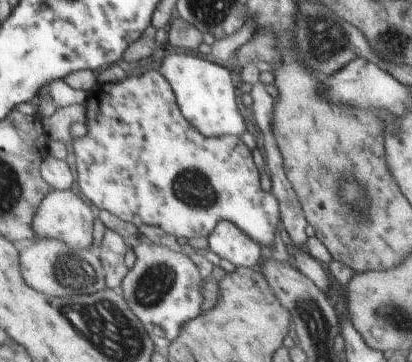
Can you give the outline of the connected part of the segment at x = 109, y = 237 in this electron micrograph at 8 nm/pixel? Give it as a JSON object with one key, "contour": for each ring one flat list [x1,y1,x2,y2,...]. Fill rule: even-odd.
{"contour":[[108,229,104,230,99,262,106,276,107,289,118,291,121,287,121,281,129,270,124,264,126,251,127,247,124,246,123,239,116,232]]}

